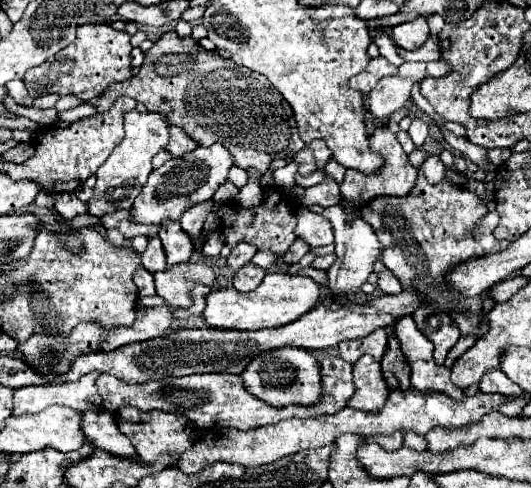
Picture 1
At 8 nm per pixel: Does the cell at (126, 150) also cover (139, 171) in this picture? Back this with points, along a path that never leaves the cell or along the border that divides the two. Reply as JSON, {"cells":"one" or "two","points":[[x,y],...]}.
{"cells":"one","points":[[132,163]]}

